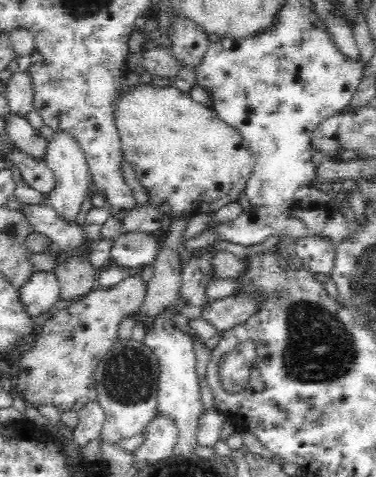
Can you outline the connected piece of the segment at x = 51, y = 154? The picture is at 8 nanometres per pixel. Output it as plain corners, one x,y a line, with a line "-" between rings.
58,130
54,132
54,138
50,140
45,161
52,169
55,178
54,188
49,192
48,205
58,213
60,218
76,221
87,191
92,185
89,164
82,148
67,130

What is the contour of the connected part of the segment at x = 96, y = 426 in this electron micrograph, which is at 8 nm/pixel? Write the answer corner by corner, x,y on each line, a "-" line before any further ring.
90,400
82,404
77,411
78,424
73,429
73,444
83,446
94,439
98,439
101,432
105,414
97,400

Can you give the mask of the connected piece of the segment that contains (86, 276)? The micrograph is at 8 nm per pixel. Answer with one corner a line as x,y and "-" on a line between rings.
84,252
62,261
54,271
62,289
62,300
76,300
89,294
96,282
96,269

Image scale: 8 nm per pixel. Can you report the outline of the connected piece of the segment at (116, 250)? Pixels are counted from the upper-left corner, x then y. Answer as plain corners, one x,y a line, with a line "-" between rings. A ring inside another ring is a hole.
140,230
124,232
115,240
111,248
111,264
126,268
145,267
159,258
161,247
153,235

